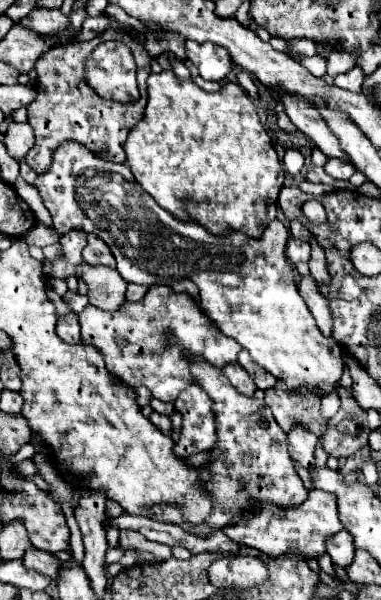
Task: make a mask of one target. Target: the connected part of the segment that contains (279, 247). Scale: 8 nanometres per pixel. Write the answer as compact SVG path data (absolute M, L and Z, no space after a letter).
M74 140L60 144L52 154L50 168L38 174L34 186L38 188L44 206L50 210L54 228L60 236L70 230L82 230L102 238L116 258L116 270L126 282L172 286L180 280L192 280L200 288L200 308L218 330L248 348L252 360L284 380L288 388L296 390L308 386L310 390L318 388L320 394L338 388L344 366L342 346L336 344L334 338L322 336L314 316L298 294L296 274L286 258L288 226L284 222L270 222L258 240L236 230L210 234L202 224L196 224L196 220L182 220L166 212L150 196L146 196L146 204L154 212L156 224L110 222L98 218L90 208L80 208L76 178L92 178L96 174L120 174L126 180L134 180L126 164L102 160Z

